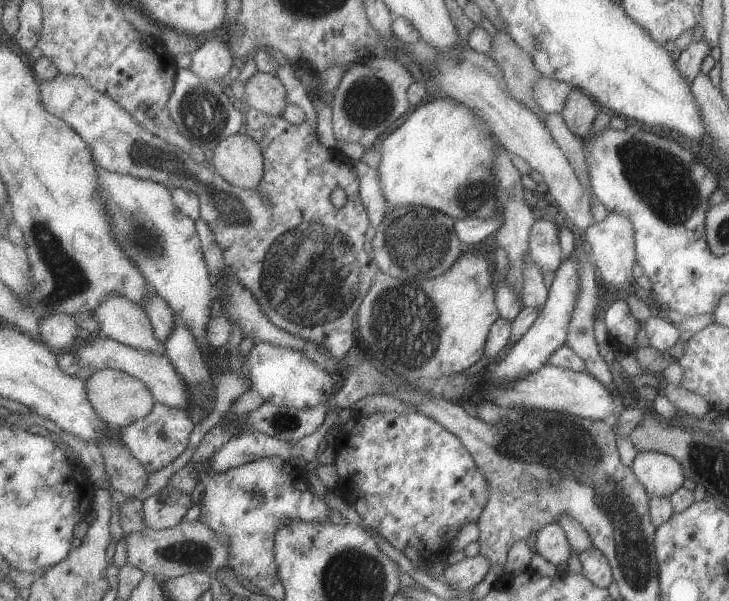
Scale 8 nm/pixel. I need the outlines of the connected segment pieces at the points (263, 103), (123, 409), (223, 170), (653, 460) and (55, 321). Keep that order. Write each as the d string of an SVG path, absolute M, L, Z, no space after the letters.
M258 70L245 84L244 99L253 109L279 116L288 105L287 93L285 83L277 75Z
M109 368L94 372L87 380L86 387L90 401L94 404L99 416L113 428L121 429L133 424L148 414L156 405L154 392L139 377Z
M246 132L237 133L236 135L229 136L229 138L225 138L212 151L214 155L210 164L214 170L221 174L225 180L230 181L232 185L246 189L254 189L262 183L266 171L264 151L261 145Z
M655 451L637 452L630 468L649 496L669 497L685 480L681 465L672 456Z
M53 313L51 316L43 317L38 323L41 340L53 349L68 348L71 351L81 343L77 337L81 329L73 315Z

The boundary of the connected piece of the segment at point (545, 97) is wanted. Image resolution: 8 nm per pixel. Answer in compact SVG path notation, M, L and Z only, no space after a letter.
M541 77L534 82L534 101L546 113L560 114L572 86L566 82Z

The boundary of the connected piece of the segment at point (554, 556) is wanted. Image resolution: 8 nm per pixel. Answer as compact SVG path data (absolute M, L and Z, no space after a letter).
M557 522L543 525L543 528L537 531L534 546L535 553L555 566L567 562L573 551Z

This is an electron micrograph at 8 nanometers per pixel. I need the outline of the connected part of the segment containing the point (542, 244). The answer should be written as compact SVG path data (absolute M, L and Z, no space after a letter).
M537 216L529 231L529 260L533 261L544 274L555 272L560 265L561 251L557 232L560 228L552 219Z

